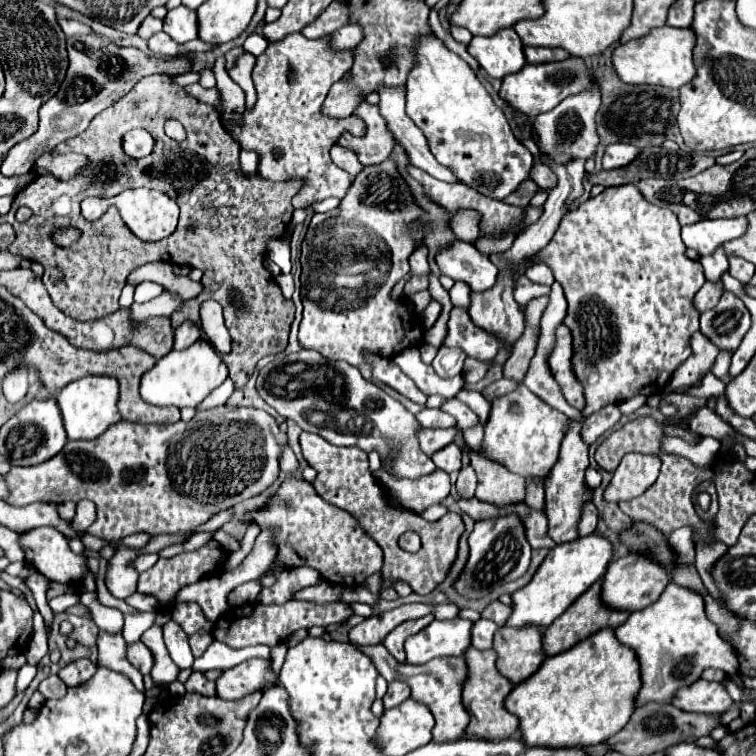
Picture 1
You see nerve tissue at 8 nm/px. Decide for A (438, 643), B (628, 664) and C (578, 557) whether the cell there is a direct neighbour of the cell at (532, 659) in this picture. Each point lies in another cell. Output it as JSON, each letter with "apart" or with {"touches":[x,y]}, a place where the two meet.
{"A":"apart","B":{"touches":[531,673]},"C":{"touches":[523,627]}}

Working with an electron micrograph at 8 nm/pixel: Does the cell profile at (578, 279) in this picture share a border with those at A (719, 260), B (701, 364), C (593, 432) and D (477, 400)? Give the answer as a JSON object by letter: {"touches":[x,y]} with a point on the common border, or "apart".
{"A":{"touches":[704,274]},"B":{"touches":[684,360]},"C":{"touches":[600,408]},"D":"apart"}

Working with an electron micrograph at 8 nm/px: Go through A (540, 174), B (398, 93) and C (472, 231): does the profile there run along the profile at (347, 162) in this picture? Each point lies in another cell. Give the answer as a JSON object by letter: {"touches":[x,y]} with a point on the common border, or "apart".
{"A":"apart","B":"apart","C":"apart"}

